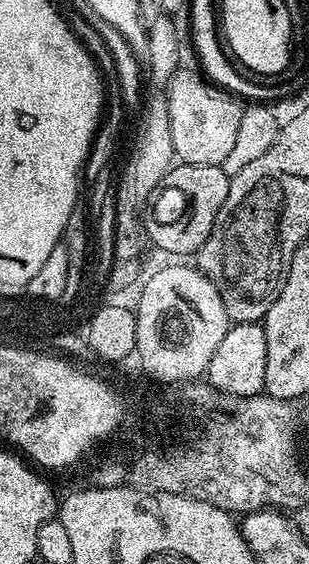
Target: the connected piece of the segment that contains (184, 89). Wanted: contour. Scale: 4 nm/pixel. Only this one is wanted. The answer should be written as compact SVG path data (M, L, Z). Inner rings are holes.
M182 67L172 74L165 86L164 100L170 116L177 160L184 165L221 165L231 154L236 135L239 134L240 119L244 110L242 105L238 106L239 98L211 83L201 72L193 73L192 70Z

